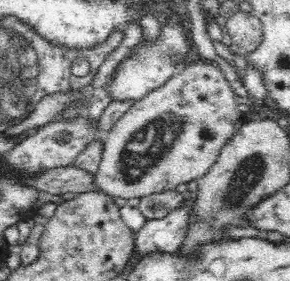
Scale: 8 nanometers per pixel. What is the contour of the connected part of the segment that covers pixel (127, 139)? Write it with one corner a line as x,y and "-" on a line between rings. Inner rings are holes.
199,58
199,61
185,67
167,84
147,94
103,134
101,162
93,175
95,190
113,198
141,198
153,193
175,189
179,184
201,178
216,163
221,149
233,138
238,125
235,121
241,113
237,110
235,94
225,75
215,63

